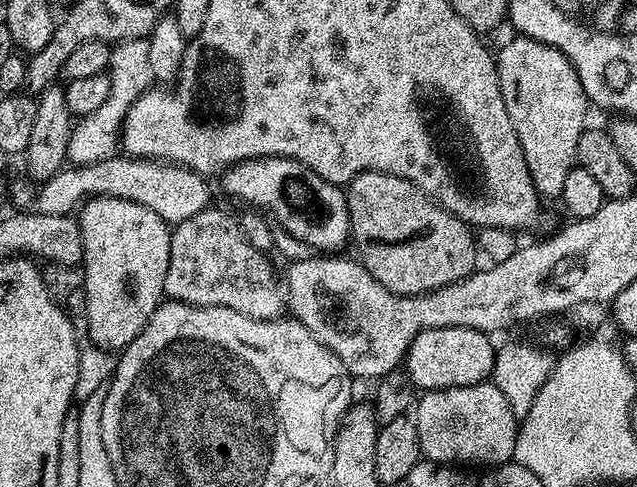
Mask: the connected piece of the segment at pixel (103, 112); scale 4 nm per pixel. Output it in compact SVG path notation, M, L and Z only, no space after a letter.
M147 40L115 42L108 67L112 79L110 96L107 97L106 103L102 103L102 107L98 107L98 111L79 118L70 135L68 161L72 165L93 165L102 163L102 159L117 156L122 145L124 116L147 89L153 88L154 78L150 71L150 47Z

